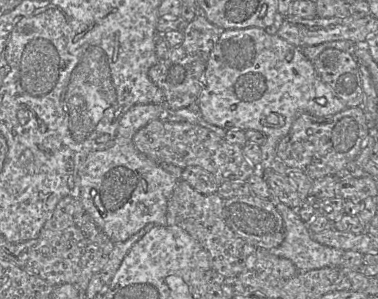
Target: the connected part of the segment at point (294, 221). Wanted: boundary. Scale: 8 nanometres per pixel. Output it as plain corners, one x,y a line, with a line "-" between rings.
275,201
275,207
282,217
285,237
281,245
269,250
273,255
291,260
299,273
338,265
344,250
313,240
311,231
295,209
279,201

